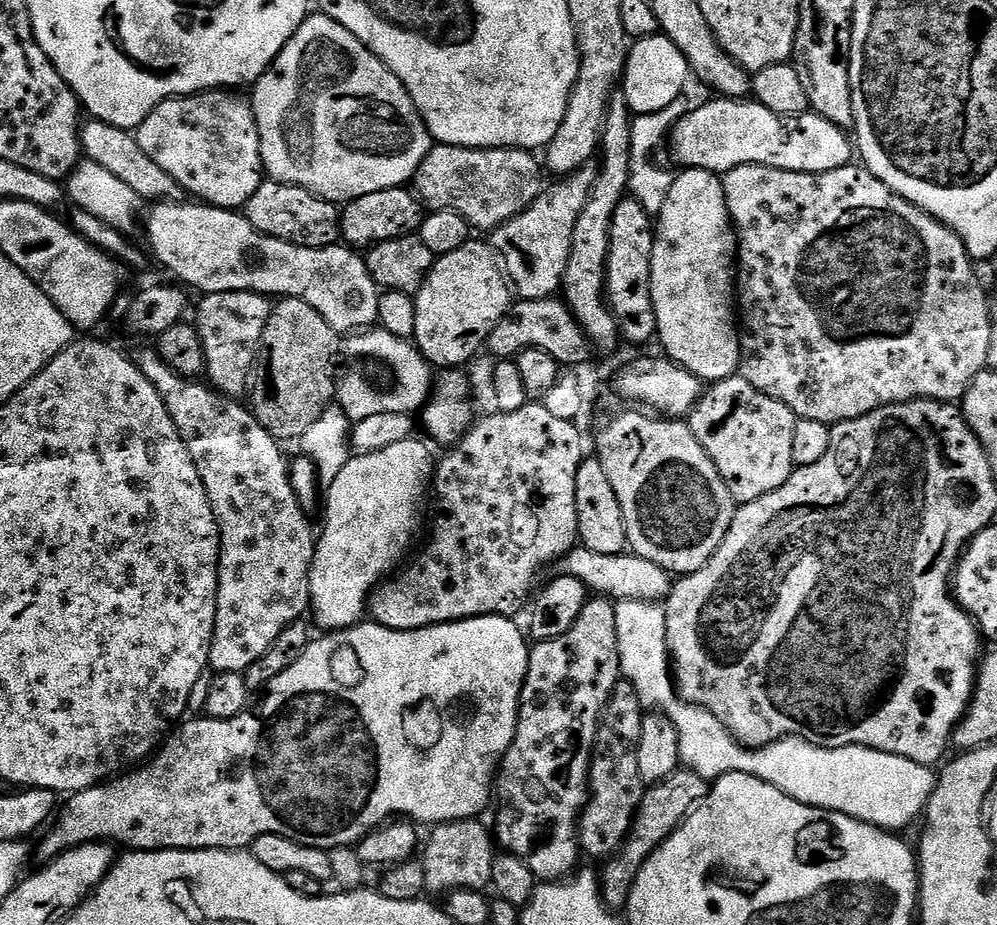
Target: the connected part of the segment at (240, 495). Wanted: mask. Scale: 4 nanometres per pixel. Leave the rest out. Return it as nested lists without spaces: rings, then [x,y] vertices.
[[[148,346],[148,348],[142,349],[137,356],[134,356],[134,363],[138,365],[144,377],[158,390],[158,394],[162,398],[162,402],[166,406],[166,410],[170,414],[170,418],[174,422],[174,426],[186,446],[186,450],[190,450],[190,458],[194,458],[194,466],[198,466],[198,474],[202,478],[202,486],[206,490],[208,501],[214,510],[216,525],[220,531],[220,565],[218,566],[216,621],[214,622],[214,630],[212,631],[212,645],[210,646],[208,663],[213,673],[239,672],[243,674],[250,666],[254,666],[254,662],[258,662],[258,658],[262,658],[262,654],[266,654],[266,650],[270,650],[270,646],[274,646],[274,638],[278,638],[278,634],[282,634],[282,630],[286,630],[286,626],[290,626],[290,622],[301,619],[309,611],[312,602],[312,595],[310,594],[310,570],[312,569],[312,559],[316,553],[317,541],[314,532],[312,536],[312,524],[308,521],[309,513],[300,505],[300,499],[294,494],[290,464],[287,459],[284,461],[284,452],[280,449],[283,448],[281,441],[272,437],[256,421],[251,411],[245,405],[244,408],[240,405],[241,401],[239,399],[223,396],[215,388],[200,380],[188,380],[185,376],[178,375],[174,370],[170,370],[170,366],[166,366],[166,362],[160,357],[155,347]]]

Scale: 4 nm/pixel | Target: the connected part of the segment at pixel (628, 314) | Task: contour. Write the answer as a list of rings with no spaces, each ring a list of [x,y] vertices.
[[[626,198],[614,210],[612,215],[612,229],[610,230],[610,246],[608,247],[608,261],[604,266],[604,286],[612,316],[620,328],[620,335],[625,341],[632,344],[648,344],[657,339],[656,311],[652,301],[652,251],[656,233],[654,220],[651,215],[633,198]]]

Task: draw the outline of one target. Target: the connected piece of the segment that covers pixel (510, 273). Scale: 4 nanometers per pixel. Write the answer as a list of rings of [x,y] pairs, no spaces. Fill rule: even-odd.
[[[597,159],[586,161],[578,171],[557,179],[556,184],[550,187],[547,185],[522,214],[493,229],[491,247],[501,258],[505,275],[521,299],[549,299],[563,285],[564,272],[572,249],[574,226],[578,215],[585,209],[599,172]]]

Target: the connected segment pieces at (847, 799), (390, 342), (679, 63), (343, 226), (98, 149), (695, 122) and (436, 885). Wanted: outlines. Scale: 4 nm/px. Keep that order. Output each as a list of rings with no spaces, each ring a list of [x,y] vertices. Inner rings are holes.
[[[619,601],[616,604],[616,629],[623,679],[634,686],[645,710],[660,712],[674,722],[683,767],[691,768],[702,779],[714,782],[726,774],[750,774],[811,808],[841,812],[885,830],[900,830],[896,828],[906,827],[927,809],[938,779],[937,773],[927,764],[853,744],[822,748],[801,736],[775,740],[765,748],[745,748],[728,733],[722,722],[718,722],[718,718],[714,718],[714,714],[681,700],[670,667],[666,614],[659,603]]]
[[[364,330],[359,334],[349,335],[343,341],[342,348],[345,353],[353,352],[356,356],[365,356],[368,360],[381,360],[382,363],[388,364],[393,378],[396,379],[396,385],[389,392],[379,392],[372,384],[363,388],[364,380],[360,376],[354,377],[345,388],[343,385],[342,392],[348,395],[348,401],[343,401],[342,407],[353,421],[370,418],[370,414],[402,414],[403,412],[416,414],[428,403],[434,383],[434,368],[425,360],[415,343],[383,330]]]
[[[657,34],[637,40],[628,49],[628,61],[624,67],[622,94],[628,103],[628,111],[636,116],[654,114],[655,111],[665,110],[675,99],[685,95],[684,87],[690,81],[688,60],[674,46],[670,37]]]
[[[411,187],[377,190],[375,194],[362,194],[362,198],[354,198],[343,205],[340,214],[340,240],[353,250],[367,250],[376,244],[390,242],[394,238],[417,235],[426,215],[426,205]]]
[[[89,119],[82,128],[82,152],[85,157],[105,170],[110,170],[114,178],[122,178],[134,194],[138,194],[141,201],[148,202],[180,202],[185,199],[186,193],[162,166],[157,166],[152,159],[138,146],[135,135],[129,129],[115,128],[101,120]]]
[[[712,98],[709,104],[701,108],[693,107],[679,121],[670,133],[672,156],[680,163],[681,169],[697,168],[707,172],[723,174],[738,166],[770,166],[787,172],[829,172],[839,168],[847,168],[854,160],[854,140],[845,129],[834,126],[826,118],[822,118],[811,110],[800,116],[779,116],[774,110],[766,110],[766,106],[757,104],[755,99],[730,100]]]
[[[476,818],[455,820],[454,822],[435,825],[429,831],[432,833],[426,836],[426,843],[422,848],[426,889],[429,893],[441,892],[441,894],[447,894],[458,890],[484,892],[491,885],[494,862],[498,852],[494,847],[493,833],[489,829],[487,832],[479,824],[480,822]],[[492,844],[494,849],[492,849]]]

